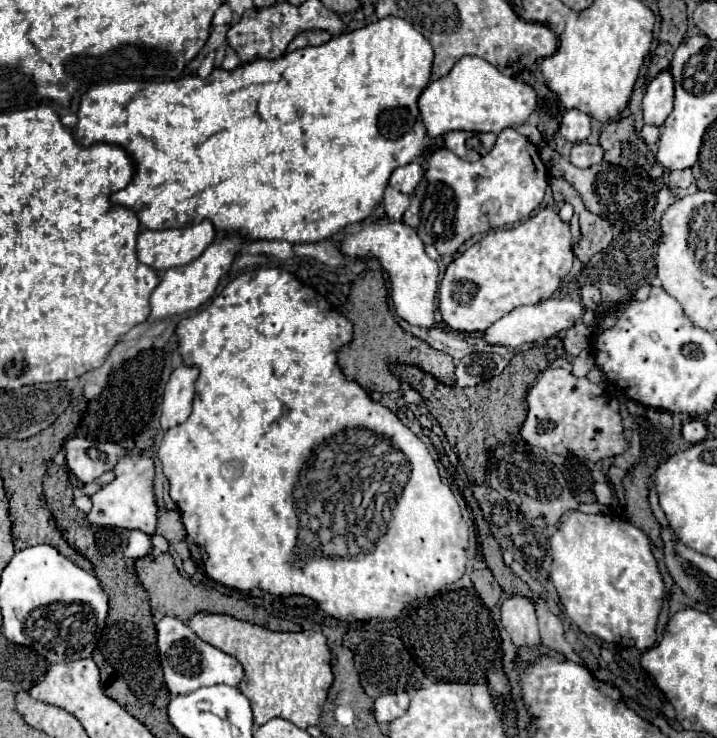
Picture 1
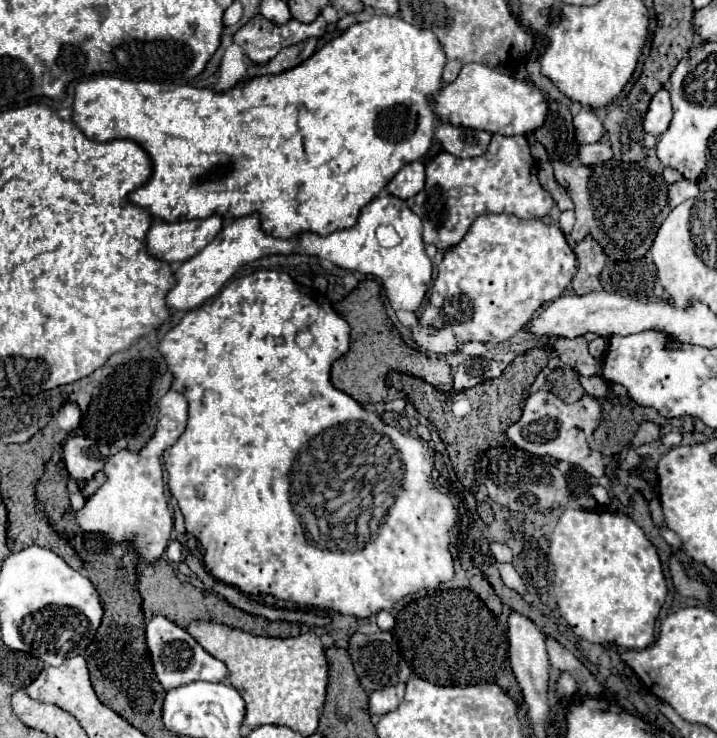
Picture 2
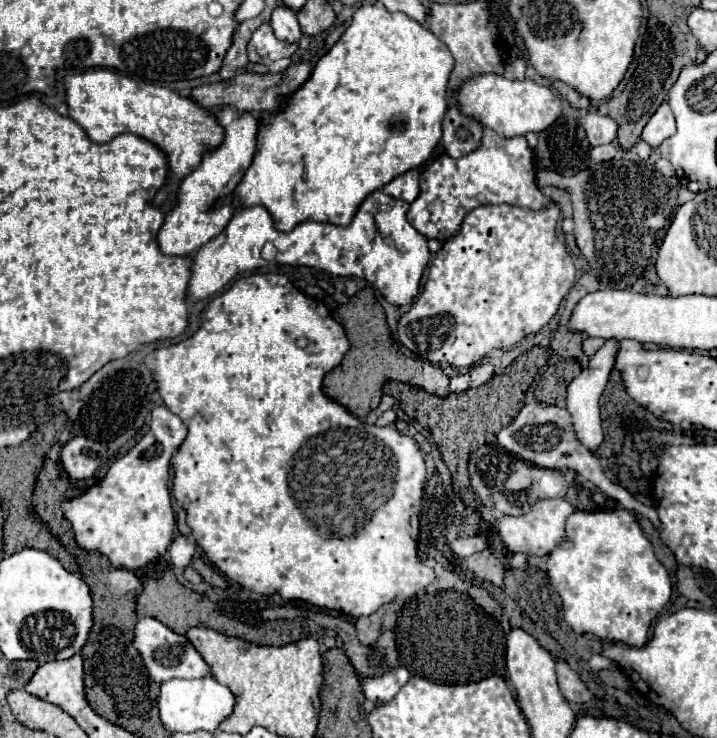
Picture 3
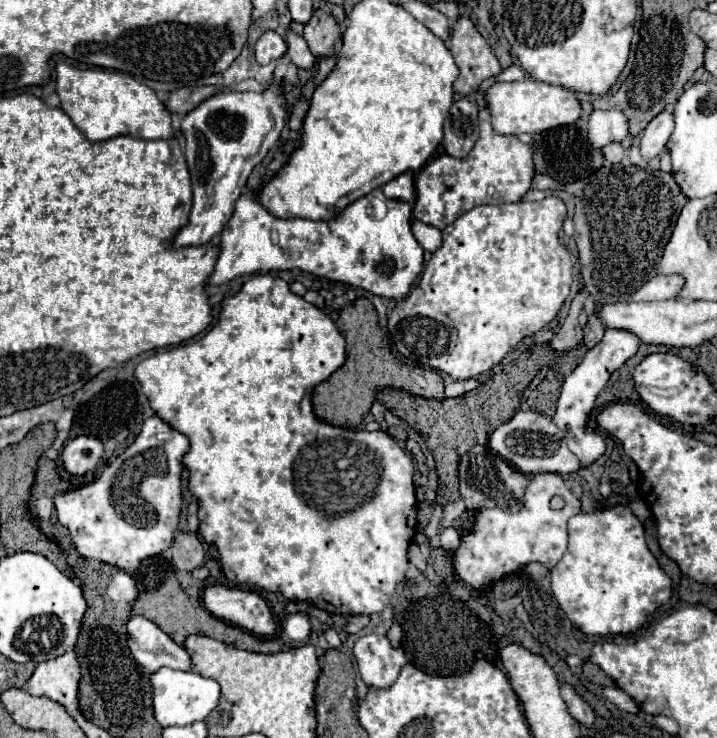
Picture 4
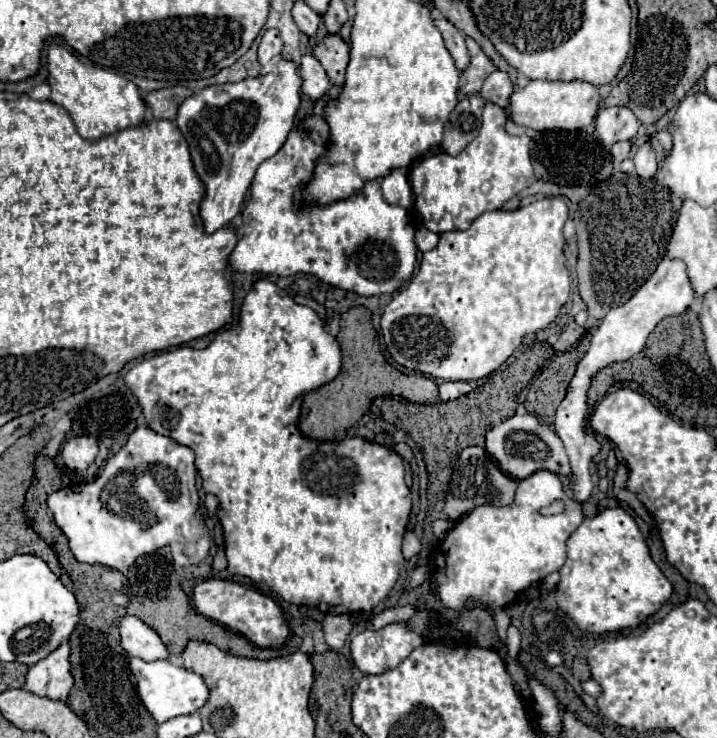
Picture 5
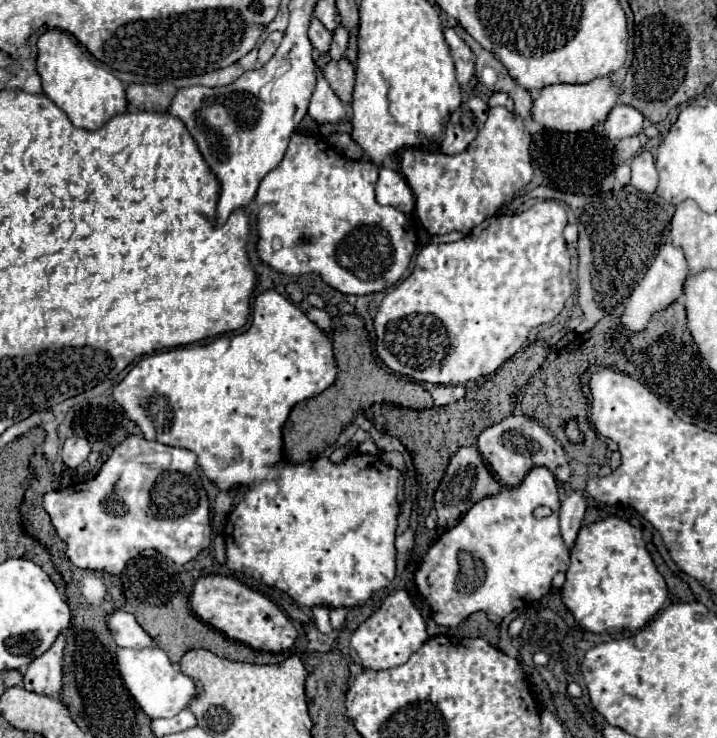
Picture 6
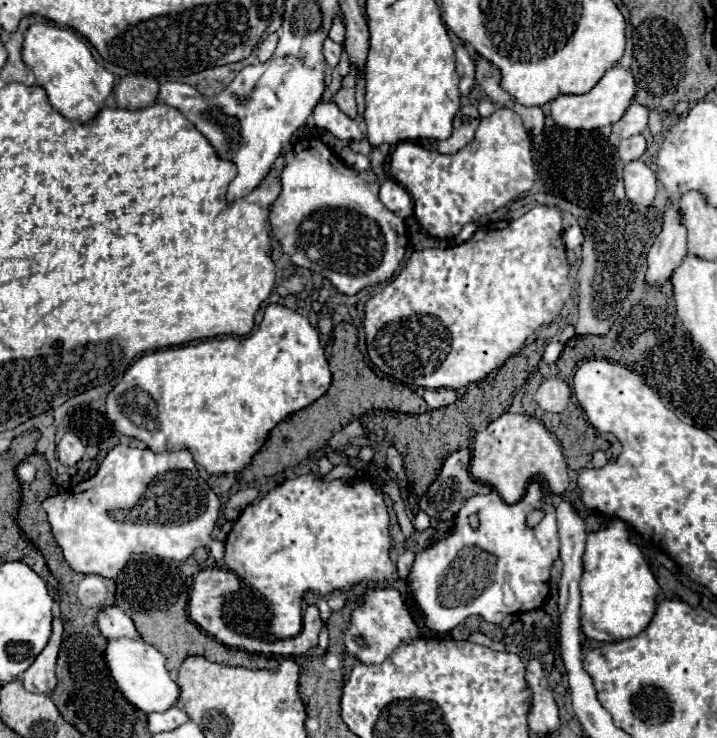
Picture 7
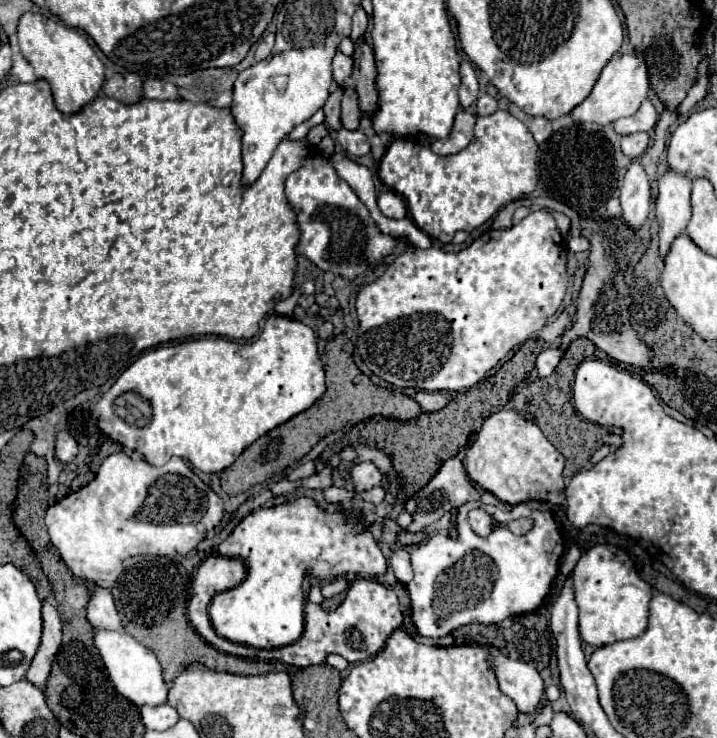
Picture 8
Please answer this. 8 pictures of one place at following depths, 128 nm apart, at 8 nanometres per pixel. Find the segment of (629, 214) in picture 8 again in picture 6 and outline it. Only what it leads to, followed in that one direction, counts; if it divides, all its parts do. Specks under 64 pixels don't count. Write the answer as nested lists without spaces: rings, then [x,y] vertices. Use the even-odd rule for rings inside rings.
[[[640,152],[638,156],[634,156],[630,168],[632,168],[630,184],[636,186],[636,190],[640,190],[644,194],[654,194],[654,190],[658,186],[658,172],[656,172],[652,154]]]

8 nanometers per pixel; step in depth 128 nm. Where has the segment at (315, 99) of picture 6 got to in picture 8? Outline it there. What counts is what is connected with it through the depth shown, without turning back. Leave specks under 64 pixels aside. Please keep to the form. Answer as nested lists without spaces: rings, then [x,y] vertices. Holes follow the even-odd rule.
[[[342,128],[342,130],[336,132],[336,140],[352,156],[366,156],[370,152],[370,144],[368,144],[368,140],[366,140],[362,130],[350,132],[350,130]]]

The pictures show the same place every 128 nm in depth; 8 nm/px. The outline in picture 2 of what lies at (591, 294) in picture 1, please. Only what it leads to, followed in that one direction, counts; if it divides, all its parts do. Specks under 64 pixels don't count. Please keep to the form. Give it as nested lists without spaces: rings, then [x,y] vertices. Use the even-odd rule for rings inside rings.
[[[588,236],[580,244],[576,244],[574,254],[578,258],[578,272],[572,280],[572,288],[576,294],[588,294],[600,290],[600,272],[606,262],[602,248]]]

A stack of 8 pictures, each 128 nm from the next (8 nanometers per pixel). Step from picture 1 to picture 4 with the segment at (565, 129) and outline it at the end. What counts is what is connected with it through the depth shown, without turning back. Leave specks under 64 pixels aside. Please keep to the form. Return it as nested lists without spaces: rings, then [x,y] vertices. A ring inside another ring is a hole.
[[[594,110],[588,124],[588,140],[596,148],[604,148],[612,142],[622,142],[630,134],[628,118],[622,110]]]

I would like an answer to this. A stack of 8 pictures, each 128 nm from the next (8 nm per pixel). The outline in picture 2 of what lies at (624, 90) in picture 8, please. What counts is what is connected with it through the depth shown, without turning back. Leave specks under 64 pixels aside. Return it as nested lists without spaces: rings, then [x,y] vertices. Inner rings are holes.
[[[466,64],[458,78],[436,96],[436,116],[440,122],[486,130],[490,134],[514,136],[538,130],[548,114],[548,96],[534,84],[496,72],[484,64]]]

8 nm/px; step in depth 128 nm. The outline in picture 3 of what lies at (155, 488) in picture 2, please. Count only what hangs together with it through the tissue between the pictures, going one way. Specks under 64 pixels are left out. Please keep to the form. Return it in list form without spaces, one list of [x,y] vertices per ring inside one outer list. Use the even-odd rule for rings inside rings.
[[[158,406],[152,410],[150,430],[132,450],[118,458],[106,476],[88,488],[82,496],[62,502],[64,518],[70,520],[78,546],[94,550],[110,558],[116,568],[136,570],[150,560],[166,554],[176,528],[176,518],[170,498],[170,460],[186,438],[182,420]]]

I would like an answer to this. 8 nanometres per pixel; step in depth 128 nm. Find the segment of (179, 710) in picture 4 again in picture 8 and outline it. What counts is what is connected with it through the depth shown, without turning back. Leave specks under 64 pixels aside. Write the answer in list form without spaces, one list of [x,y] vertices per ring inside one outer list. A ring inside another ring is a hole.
[[[96,630],[94,646],[98,648],[98,652],[106,664],[106,670],[108,670],[108,676],[110,676],[114,688],[124,698],[128,698],[136,706],[142,706],[142,704],[158,706],[158,704],[166,702],[168,688],[162,680],[162,670],[160,670],[160,664],[152,650],[148,650],[146,646],[136,642],[130,634],[116,632],[116,630]]]

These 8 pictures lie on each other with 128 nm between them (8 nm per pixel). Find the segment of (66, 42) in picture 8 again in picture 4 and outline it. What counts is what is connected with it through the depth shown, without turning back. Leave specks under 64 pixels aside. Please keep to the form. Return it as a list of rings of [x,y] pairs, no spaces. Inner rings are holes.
[[[60,60],[56,64],[56,94],[60,96],[60,108],[92,142],[110,140],[122,134],[144,140],[168,140],[176,134],[170,112],[156,98],[156,92],[129,74],[100,67],[82,70]]]

